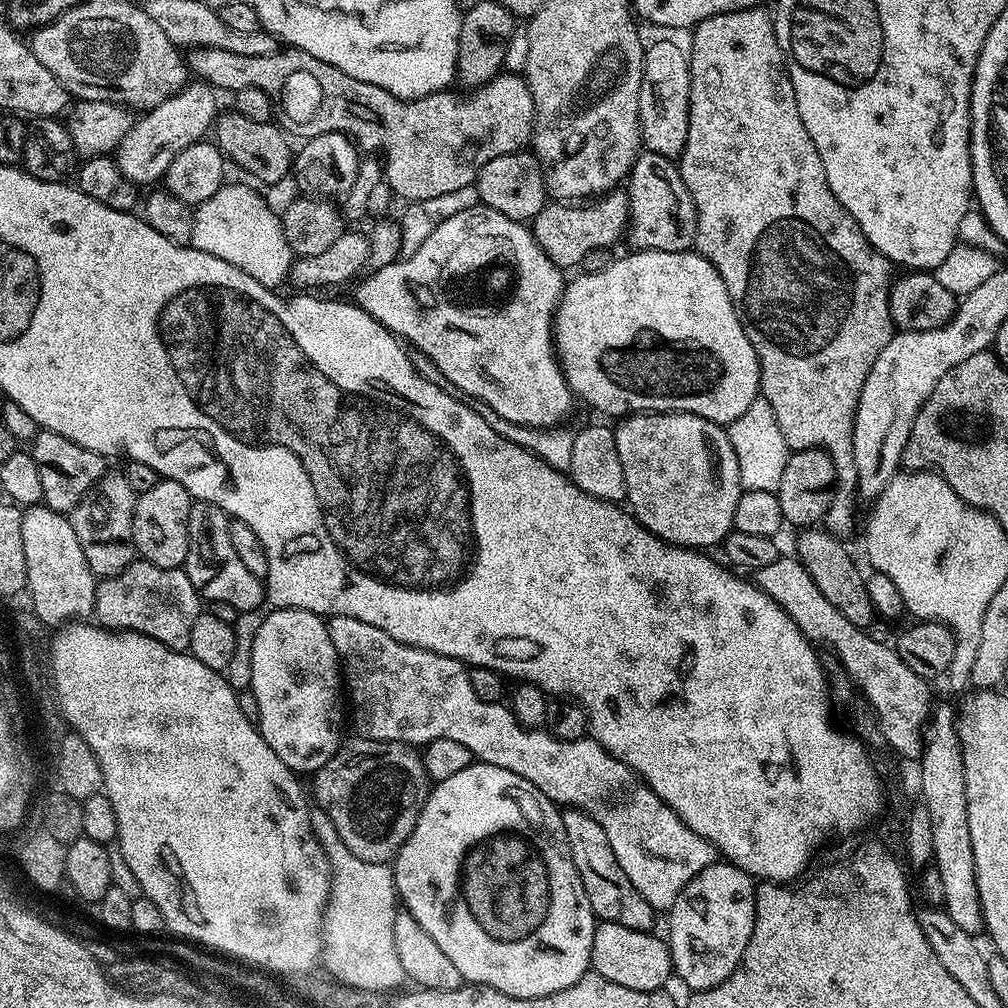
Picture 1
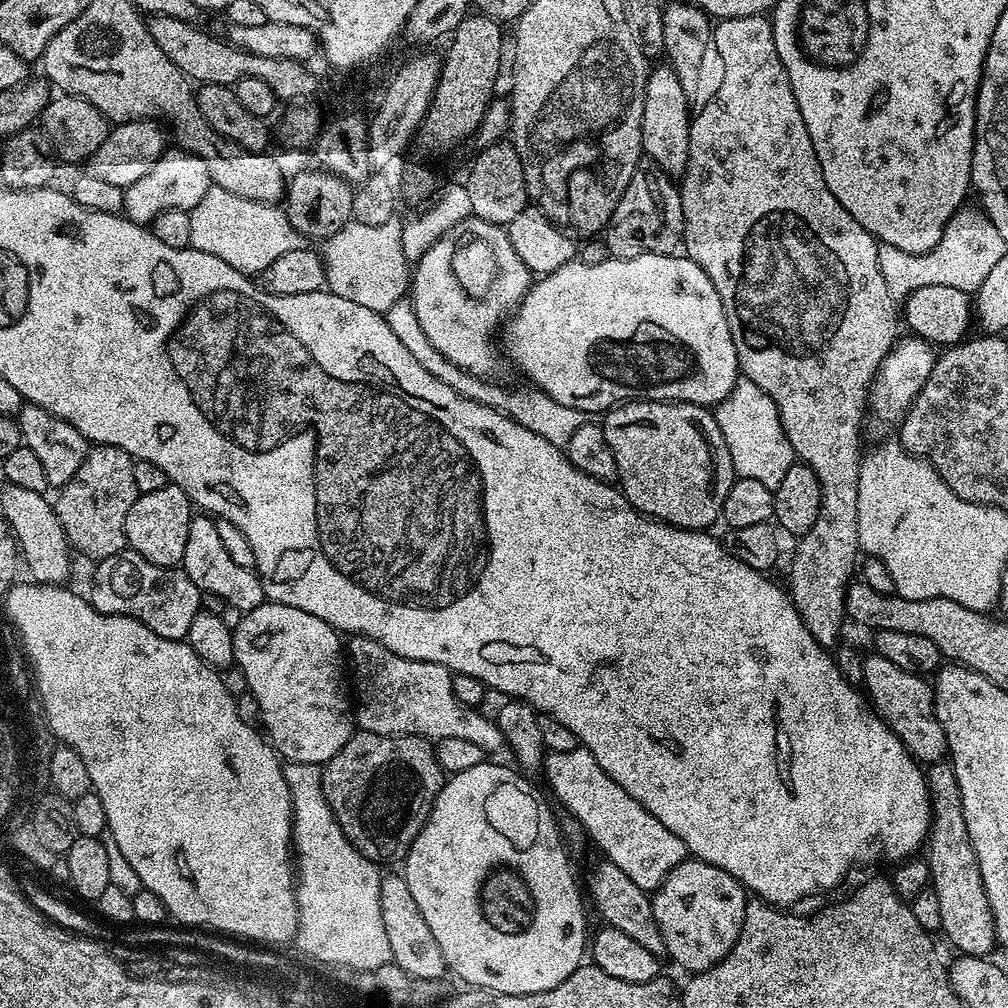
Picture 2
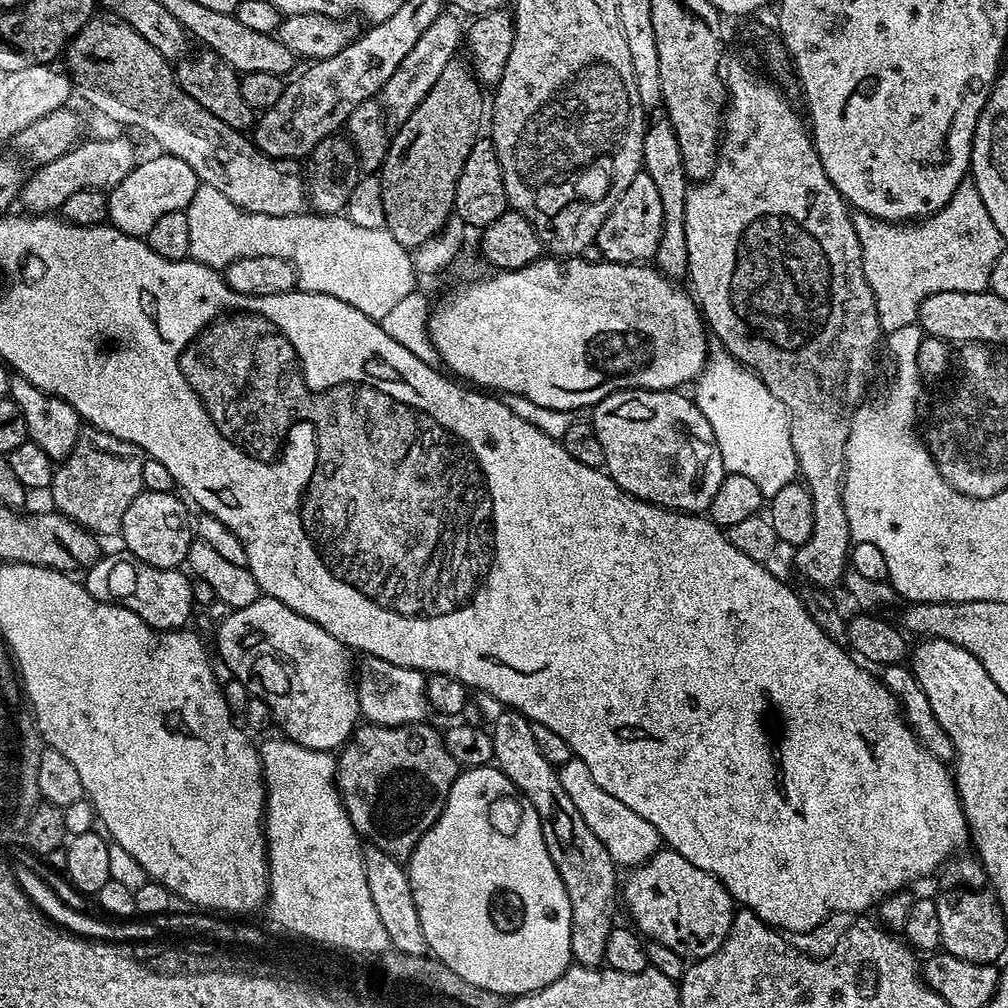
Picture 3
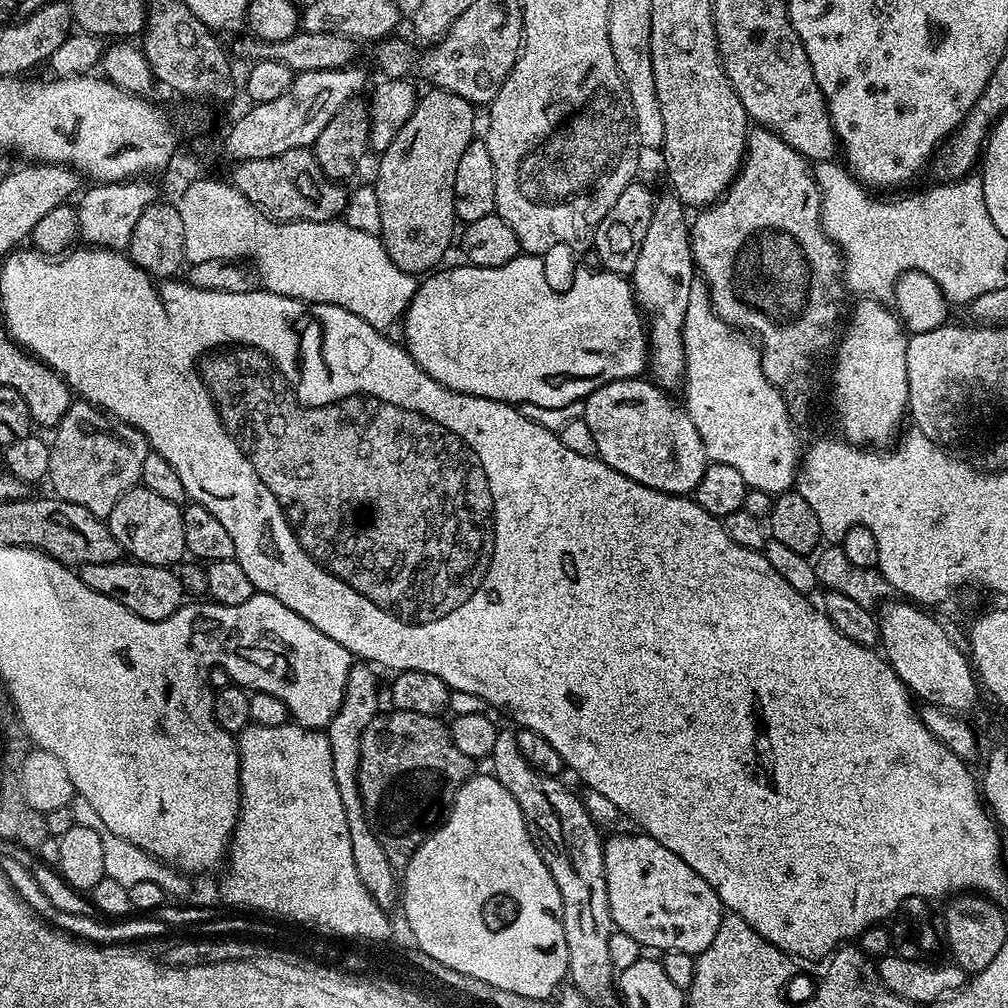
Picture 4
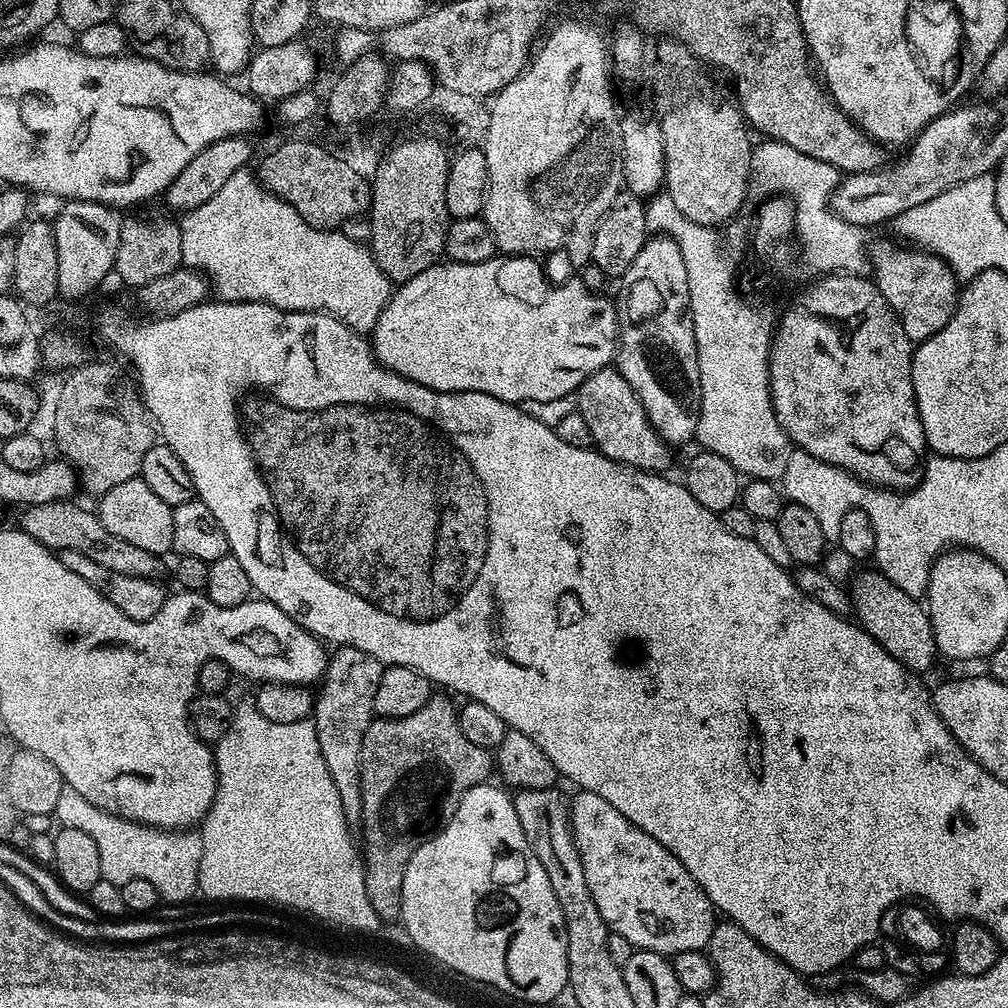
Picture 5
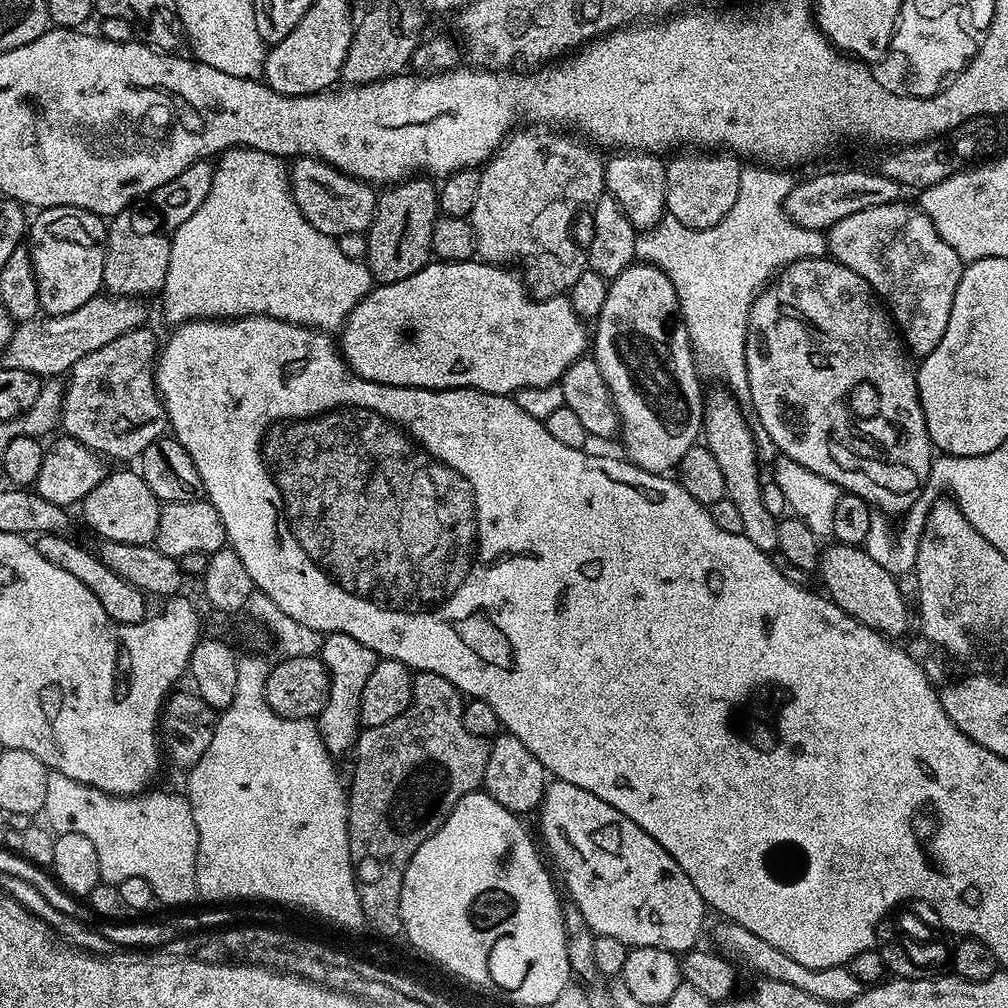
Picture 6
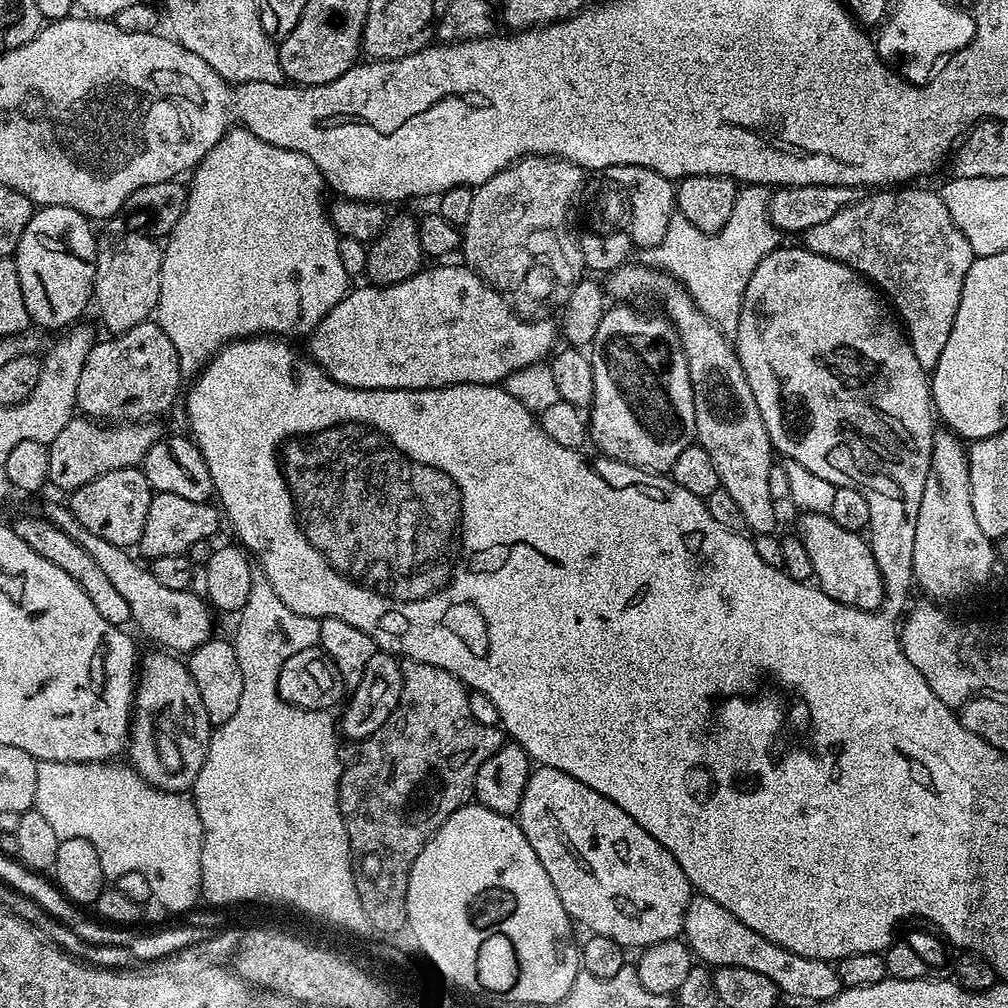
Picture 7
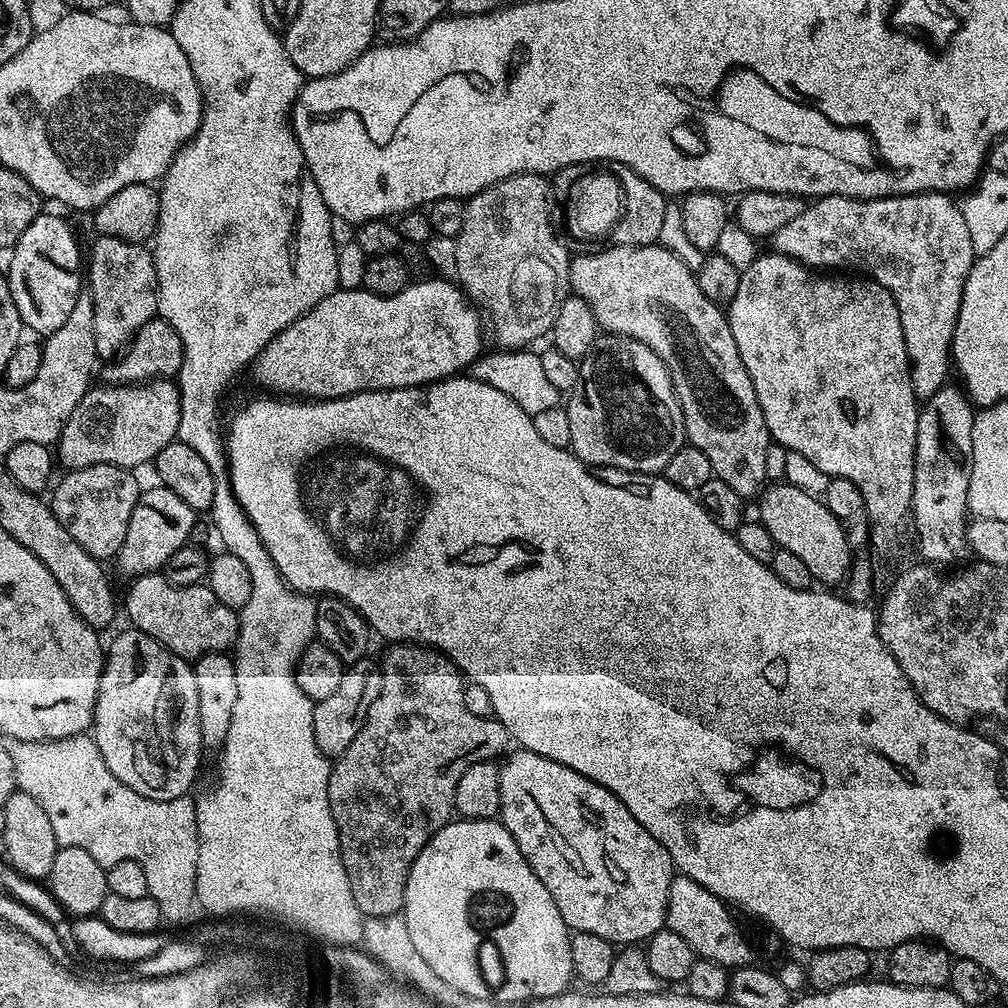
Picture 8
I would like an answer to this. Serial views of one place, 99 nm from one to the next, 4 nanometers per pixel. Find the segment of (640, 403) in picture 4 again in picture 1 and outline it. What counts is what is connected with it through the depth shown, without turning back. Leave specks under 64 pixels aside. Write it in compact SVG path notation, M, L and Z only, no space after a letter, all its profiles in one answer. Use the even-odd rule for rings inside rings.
M634 412L617 424L614 431L625 475L626 504L636 521L659 540L680 548L712 550L708 548L723 545L733 531L734 509L742 491L739 462L729 433L693 412Z

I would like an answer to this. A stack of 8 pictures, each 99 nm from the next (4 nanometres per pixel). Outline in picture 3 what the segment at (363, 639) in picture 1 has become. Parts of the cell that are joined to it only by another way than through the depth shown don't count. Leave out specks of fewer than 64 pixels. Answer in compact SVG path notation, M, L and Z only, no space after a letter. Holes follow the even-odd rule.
M364 656L354 672L356 697L360 703L361 717L369 724L382 726L402 726L418 724L429 715L430 705L424 689L425 673L416 668L394 666L377 656ZM574 758L570 762L559 765L558 771L566 794L570 794L574 806L578 806L578 814L582 814L586 826L590 826L590 830L594 830L594 838L598 838L598 842L602 842L602 846L606 846L606 854L610 854L610 858L616 865L645 864L653 854L661 851L662 841L658 830L654 830L654 826L650 826L650 822L646 822L646 818L634 814L634 810L630 810L630 806L626 806L622 802L618 802L618 798L606 794L606 790L602 790L602 786L598 786L598 782L594 782L594 778L590 778L590 770L586 770L582 761Z

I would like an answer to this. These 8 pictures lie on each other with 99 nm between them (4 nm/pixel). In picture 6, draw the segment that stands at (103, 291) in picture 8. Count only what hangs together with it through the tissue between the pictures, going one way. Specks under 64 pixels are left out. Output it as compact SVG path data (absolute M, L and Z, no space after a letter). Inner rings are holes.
M125 210L107 221L106 262L104 263L104 288L112 296L149 298L163 293L166 270L170 270L171 239L156 232L139 232L132 225L131 211Z

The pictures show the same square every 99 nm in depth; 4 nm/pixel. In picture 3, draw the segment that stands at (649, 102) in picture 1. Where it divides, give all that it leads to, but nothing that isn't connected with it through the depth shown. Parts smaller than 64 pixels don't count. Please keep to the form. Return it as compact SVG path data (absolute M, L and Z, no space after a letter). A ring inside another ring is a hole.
M660 118L647 125L644 134L643 171L654 178L654 186L658 186L658 195L662 198L662 238L658 242L658 250L654 264L659 271L669 278L680 278L688 271L688 255L686 254L686 194L690 187L688 175L682 166L682 150L678 150L678 138L666 118Z

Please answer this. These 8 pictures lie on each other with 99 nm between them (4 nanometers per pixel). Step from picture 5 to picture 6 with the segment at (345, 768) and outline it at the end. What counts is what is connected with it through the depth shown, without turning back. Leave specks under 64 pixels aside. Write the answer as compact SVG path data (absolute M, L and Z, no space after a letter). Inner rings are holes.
M327 633L324 645L320 647L319 657L324 661L330 674L330 698L318 717L318 727L326 750L333 758L340 758L343 752L351 753L360 737L360 707L362 706L362 690L366 690L366 682L370 682L370 674L374 674L374 666L378 659L370 646L362 646L358 638L350 638L350 634Z

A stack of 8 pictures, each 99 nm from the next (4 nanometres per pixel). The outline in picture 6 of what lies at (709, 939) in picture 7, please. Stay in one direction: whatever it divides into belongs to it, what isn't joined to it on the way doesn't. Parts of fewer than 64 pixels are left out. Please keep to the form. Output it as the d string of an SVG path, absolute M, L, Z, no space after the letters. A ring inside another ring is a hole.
M720 922L716 928L716 944L715 947L724 956L736 962L741 960L746 967L760 972L756 974L763 979L790 982L790 986L795 986L797 990L810 994L810 998L818 998L830 1006L836 1006L836 1004L847 1006L850 1002L854 1002L854 998L861 996L866 987L862 982L858 982L858 978L854 978L854 974L850 974L847 966L826 966L826 970L814 970L810 966L802 966L799 962L794 962L794 958L790 958L788 955L782 954L782 950L770 946L770 942L758 938L758 934L750 934L750 930L746 930L746 926Z

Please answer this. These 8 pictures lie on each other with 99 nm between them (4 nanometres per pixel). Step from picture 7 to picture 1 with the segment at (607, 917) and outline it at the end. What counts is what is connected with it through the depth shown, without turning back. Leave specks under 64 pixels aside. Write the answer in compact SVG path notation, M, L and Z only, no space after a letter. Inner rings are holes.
M714 862L688 883L667 909L668 936L675 975L692 992L705 992L730 978L754 934L757 881L741 868Z

